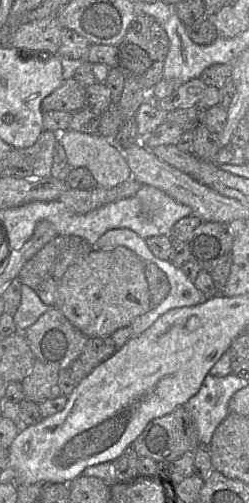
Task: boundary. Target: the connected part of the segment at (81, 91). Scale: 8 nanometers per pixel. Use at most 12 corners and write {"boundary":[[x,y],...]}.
{"boundary":[[66,79],[41,102],[43,113],[86,106],[86,86]]}

